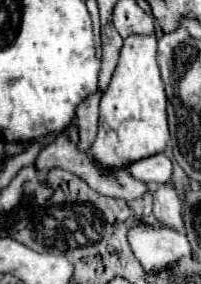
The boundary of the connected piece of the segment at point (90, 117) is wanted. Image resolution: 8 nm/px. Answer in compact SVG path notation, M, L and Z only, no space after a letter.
M93 93L77 105L77 127L79 127L79 149L89 151L97 137L97 119L99 119L99 99L101 93Z

